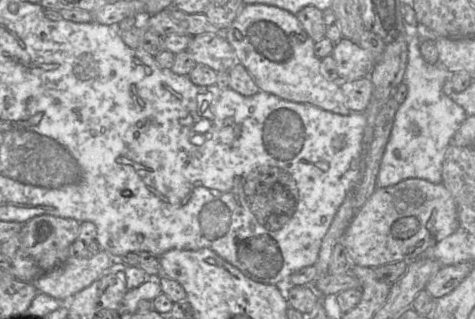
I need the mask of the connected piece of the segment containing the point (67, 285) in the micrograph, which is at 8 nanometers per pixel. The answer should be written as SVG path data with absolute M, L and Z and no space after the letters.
M104 250L88 258L69 257L62 265L36 278L32 284L40 293L60 301L69 301L96 281L114 260Z

